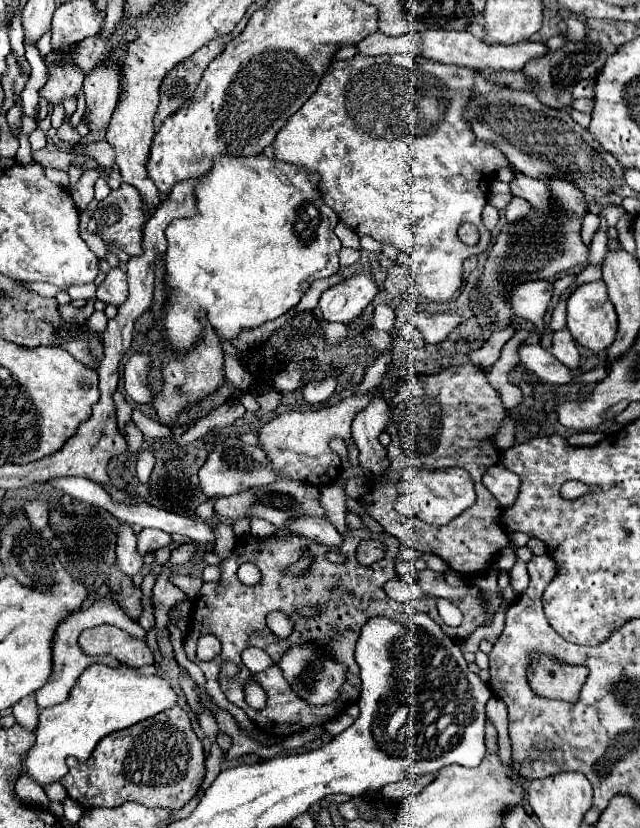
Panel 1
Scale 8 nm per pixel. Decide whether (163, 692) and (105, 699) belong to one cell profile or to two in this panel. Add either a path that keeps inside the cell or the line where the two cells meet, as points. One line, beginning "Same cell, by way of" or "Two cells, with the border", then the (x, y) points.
Same cell, by way of (146, 691)

